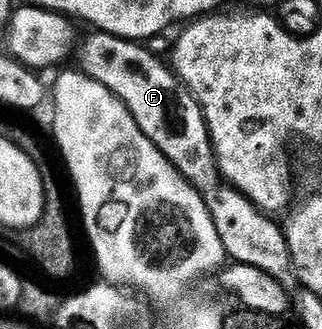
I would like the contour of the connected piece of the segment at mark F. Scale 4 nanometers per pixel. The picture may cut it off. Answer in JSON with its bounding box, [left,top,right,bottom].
[79,31,294,283]

